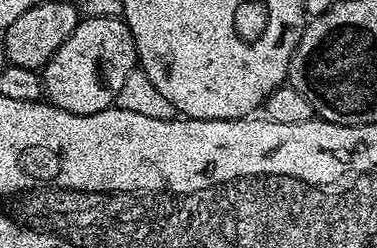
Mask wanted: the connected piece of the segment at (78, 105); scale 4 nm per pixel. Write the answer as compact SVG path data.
M85 17L40 72L43 95L53 106L67 113L99 113L116 104L123 83L137 66L135 41L124 18Z

